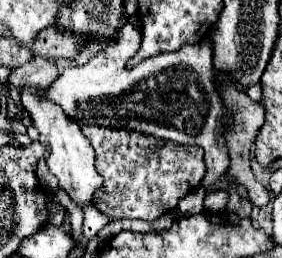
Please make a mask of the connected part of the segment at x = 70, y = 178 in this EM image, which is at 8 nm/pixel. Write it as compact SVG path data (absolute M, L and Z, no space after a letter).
M32 87L22 89L20 103L22 103L24 111L30 115L34 127L50 143L50 155L48 155L46 163L48 163L48 169L58 177L60 187L64 187L68 191L68 195L72 197L72 201L78 203L80 207L84 203L92 203L92 193L100 187L102 177L98 175L98 171L94 167L94 147L82 135L80 125L70 115L66 115L60 105L40 97L40 93L36 93L36 89L32 89Z

